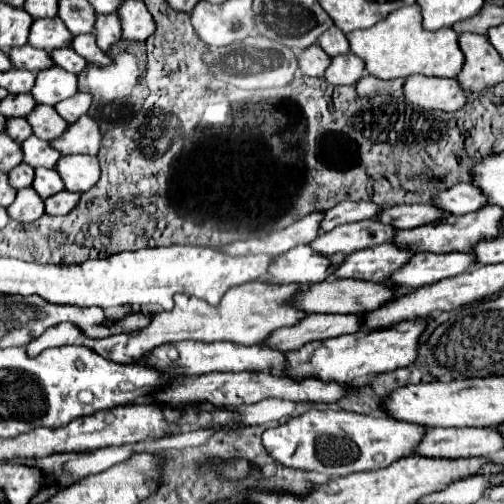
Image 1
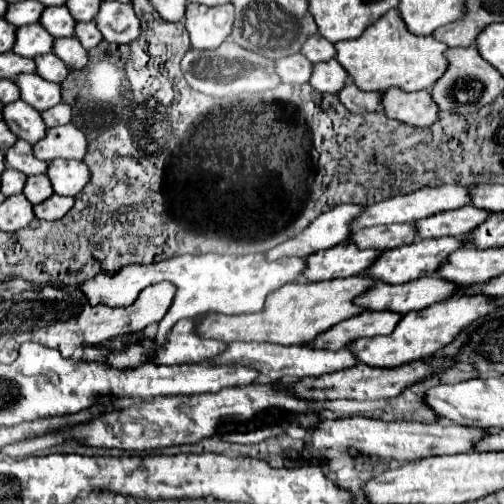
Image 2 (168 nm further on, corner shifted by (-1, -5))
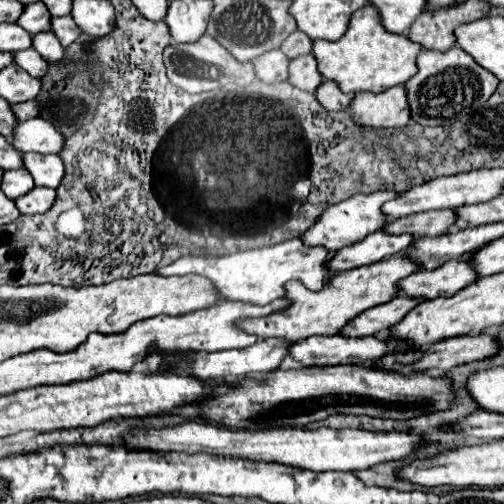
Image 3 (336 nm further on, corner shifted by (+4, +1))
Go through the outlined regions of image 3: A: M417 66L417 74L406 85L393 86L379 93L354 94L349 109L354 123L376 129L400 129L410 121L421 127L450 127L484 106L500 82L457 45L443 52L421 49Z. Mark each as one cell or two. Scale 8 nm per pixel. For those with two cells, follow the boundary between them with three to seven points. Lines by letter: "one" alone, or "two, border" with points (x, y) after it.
A: two, border (406, 85), (409, 117), (412, 120)

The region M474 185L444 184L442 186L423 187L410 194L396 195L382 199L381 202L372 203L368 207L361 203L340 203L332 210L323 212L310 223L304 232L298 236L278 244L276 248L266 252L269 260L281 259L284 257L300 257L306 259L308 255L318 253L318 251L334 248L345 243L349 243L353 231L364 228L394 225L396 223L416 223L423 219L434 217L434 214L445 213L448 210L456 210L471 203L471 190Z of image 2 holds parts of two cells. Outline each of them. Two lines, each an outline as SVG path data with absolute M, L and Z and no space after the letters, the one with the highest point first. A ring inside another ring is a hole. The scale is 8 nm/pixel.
M444 184L442 186L423 187L410 194L396 195L382 199L381 202L372 203L365 208L365 213L353 223L353 231L364 228L394 225L396 223L416 223L423 219L434 217L434 214L456 210L471 203L471 190L474 185Z
M340 203L334 206L332 210L316 217L304 232L268 250L266 258L269 260L284 257L306 259L308 255L318 251L349 243L353 234L353 223L361 217L362 213L365 213L365 208L366 206L361 203Z

